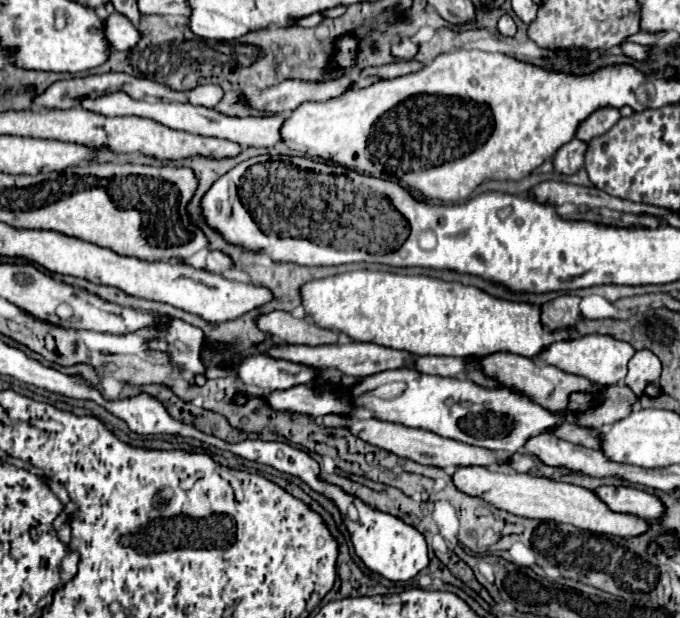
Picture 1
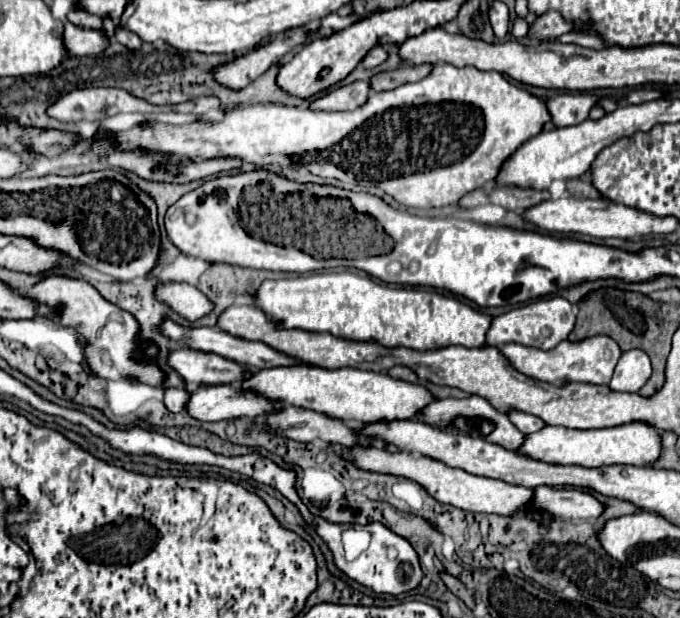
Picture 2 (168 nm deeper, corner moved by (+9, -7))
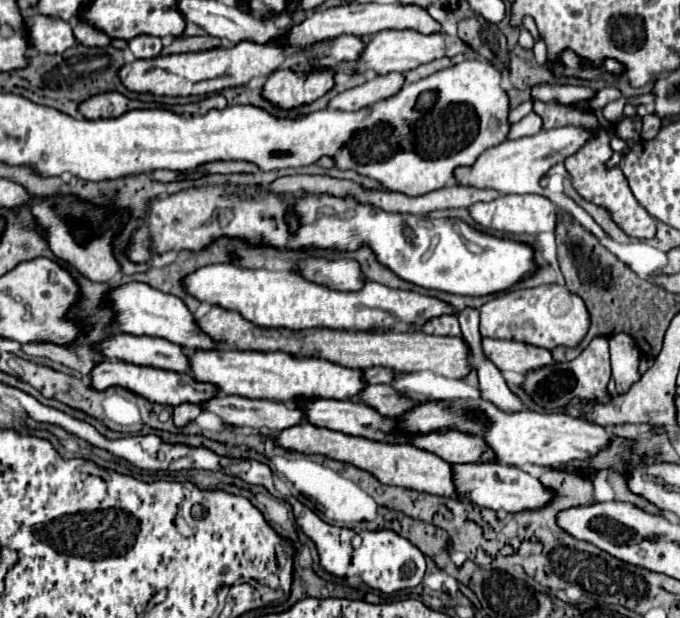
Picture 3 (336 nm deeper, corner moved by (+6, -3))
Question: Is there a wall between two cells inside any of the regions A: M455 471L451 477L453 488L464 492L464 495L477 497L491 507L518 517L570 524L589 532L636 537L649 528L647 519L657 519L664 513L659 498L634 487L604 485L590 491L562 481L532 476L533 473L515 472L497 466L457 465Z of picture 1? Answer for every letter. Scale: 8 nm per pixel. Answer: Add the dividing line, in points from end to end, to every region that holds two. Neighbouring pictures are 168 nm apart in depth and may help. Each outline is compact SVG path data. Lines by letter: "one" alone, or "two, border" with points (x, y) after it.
A: two, border (591, 492), (613, 511), (621, 514), (637, 515), (645, 520)

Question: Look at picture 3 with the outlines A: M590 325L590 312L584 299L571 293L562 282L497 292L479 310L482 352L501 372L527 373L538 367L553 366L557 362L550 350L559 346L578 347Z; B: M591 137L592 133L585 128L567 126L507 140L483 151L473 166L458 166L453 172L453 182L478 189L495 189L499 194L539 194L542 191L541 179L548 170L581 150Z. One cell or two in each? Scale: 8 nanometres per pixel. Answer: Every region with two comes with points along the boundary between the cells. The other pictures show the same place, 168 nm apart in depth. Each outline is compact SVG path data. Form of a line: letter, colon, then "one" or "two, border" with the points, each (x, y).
A: two, border (482, 338), (487, 336), (519, 340), (536, 346), (542, 346), (549, 350)
B: one

